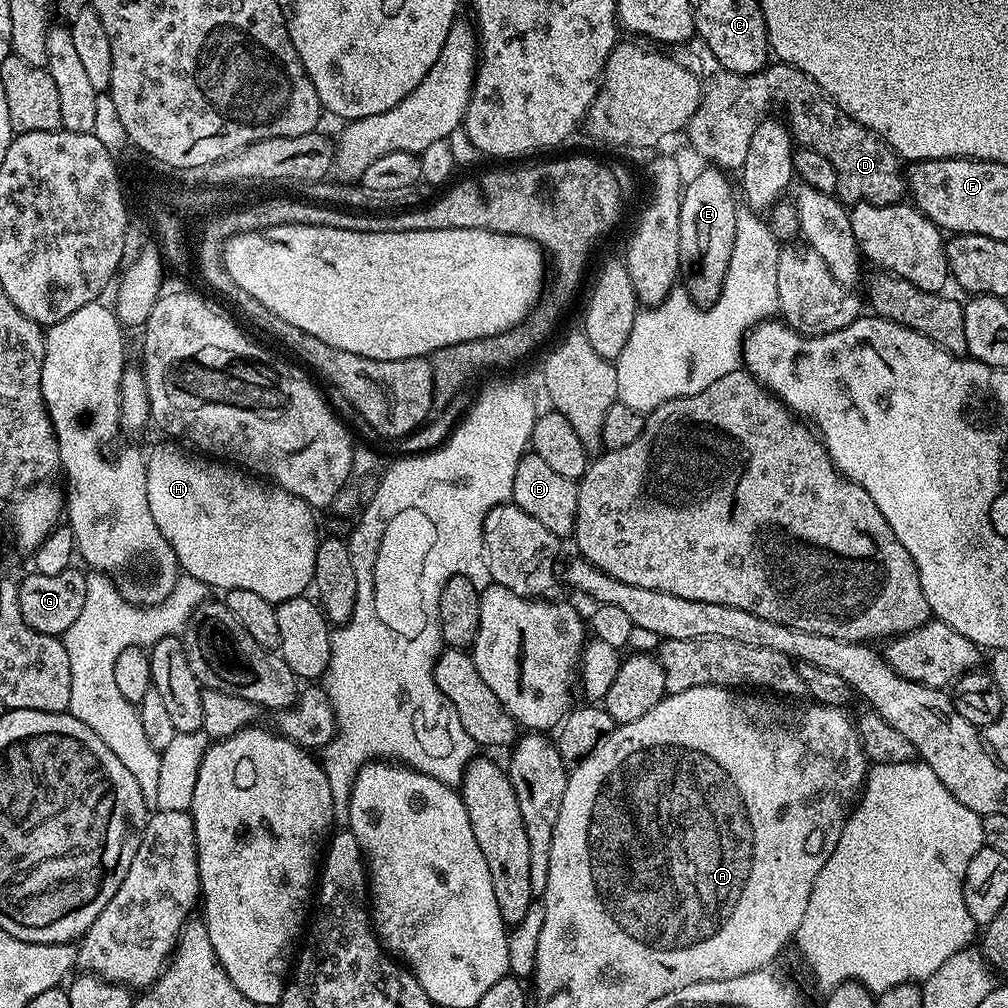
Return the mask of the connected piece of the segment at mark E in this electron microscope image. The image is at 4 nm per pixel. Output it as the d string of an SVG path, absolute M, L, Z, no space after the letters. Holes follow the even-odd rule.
M715 166L704 169L683 185L680 193L680 270L682 286L690 294L693 304L713 304L722 294L730 254L734 254L738 196L732 193L732 184L725 173ZM737 200L737 204L736 204Z

